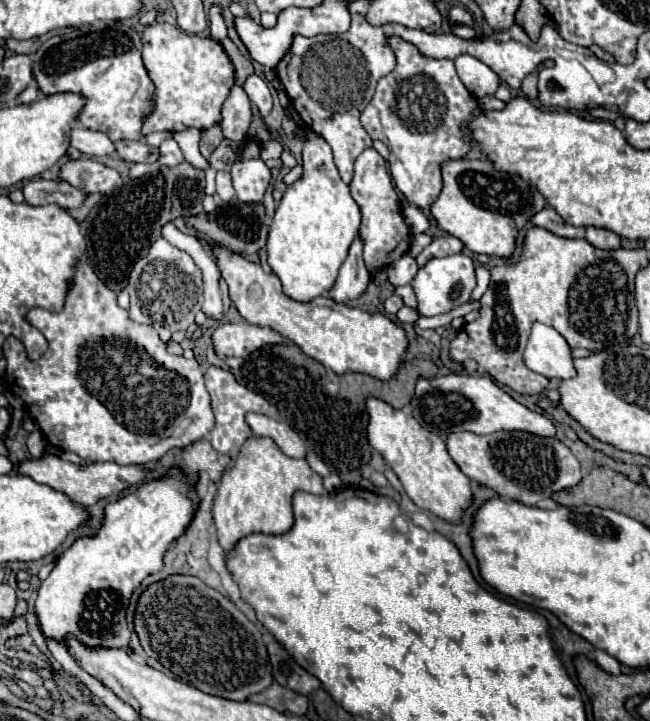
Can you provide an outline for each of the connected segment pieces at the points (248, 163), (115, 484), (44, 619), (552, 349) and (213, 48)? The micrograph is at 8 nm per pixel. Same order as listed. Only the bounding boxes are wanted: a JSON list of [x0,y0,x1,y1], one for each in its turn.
[[231,158,271,202],[17,456,143,506],[35,466,193,648],[523,322,573,378],[143,22,235,136]]

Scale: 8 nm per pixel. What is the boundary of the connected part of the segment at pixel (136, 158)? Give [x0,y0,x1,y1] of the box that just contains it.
[115,140,159,164]

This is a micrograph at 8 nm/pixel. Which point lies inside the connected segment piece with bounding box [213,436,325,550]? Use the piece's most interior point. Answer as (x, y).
(255, 493)

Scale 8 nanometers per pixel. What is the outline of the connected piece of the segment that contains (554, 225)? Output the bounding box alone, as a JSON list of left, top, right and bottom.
[531,206,585,238]

